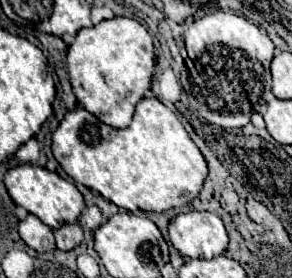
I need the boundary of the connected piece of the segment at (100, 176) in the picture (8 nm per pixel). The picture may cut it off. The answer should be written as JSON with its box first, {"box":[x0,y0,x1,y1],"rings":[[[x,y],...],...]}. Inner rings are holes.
{"box":[52,98,208,212],"rings":[[[144,98],[136,106],[134,120],[128,128],[116,130],[104,122],[100,122],[96,116],[86,112],[84,108],[76,108],[64,116],[56,132],[52,134],[52,152],[58,164],[64,168],[64,172],[84,184],[90,190],[100,192],[106,200],[116,204],[118,208],[126,208],[130,212],[146,210],[146,212],[166,212],[170,208],[182,208],[190,204],[198,192],[202,190],[202,184],[208,176],[206,160],[198,146],[190,140],[188,132],[184,130],[178,116],[168,110],[158,98]]]}

